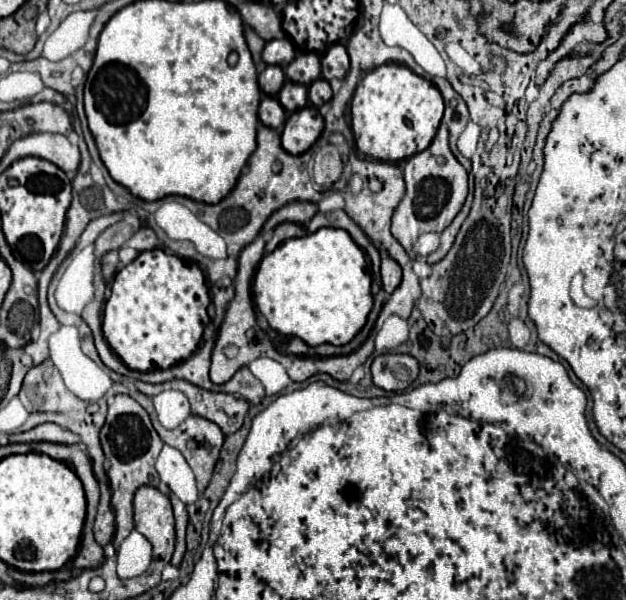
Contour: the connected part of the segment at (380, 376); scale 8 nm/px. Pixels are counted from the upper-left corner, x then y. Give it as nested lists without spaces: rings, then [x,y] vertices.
[[[383,353],[371,365],[373,383],[385,391],[407,389],[419,373],[417,359],[407,353]]]

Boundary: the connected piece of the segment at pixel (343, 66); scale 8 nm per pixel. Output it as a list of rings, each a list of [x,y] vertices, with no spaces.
[[[337,43],[333,45],[321,59],[321,65],[323,65],[323,77],[327,81],[331,79],[343,79],[349,71],[349,55],[347,55],[347,49],[345,45]]]

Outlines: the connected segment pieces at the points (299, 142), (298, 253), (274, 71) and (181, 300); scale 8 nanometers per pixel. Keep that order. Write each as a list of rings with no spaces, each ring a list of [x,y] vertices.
[[[313,105],[299,109],[297,113],[291,113],[285,121],[285,129],[281,133],[283,149],[291,155],[301,155],[315,143],[321,131],[323,117],[319,109],[313,109]]]
[[[323,227],[305,237],[293,237],[277,245],[277,249],[263,257],[253,281],[253,299],[257,309],[265,315],[267,323],[285,337],[299,337],[307,345],[345,345],[365,325],[373,307],[371,275],[365,253],[343,229]]]
[[[269,65],[261,75],[259,75],[259,85],[261,85],[261,91],[265,95],[271,95],[271,97],[277,97],[277,93],[281,91],[281,85],[285,83],[285,73],[279,65]]]
[[[159,247],[143,251],[111,283],[111,297],[103,313],[103,335],[129,369],[169,369],[197,349],[209,321],[209,303],[209,289],[197,263],[189,263]]]

